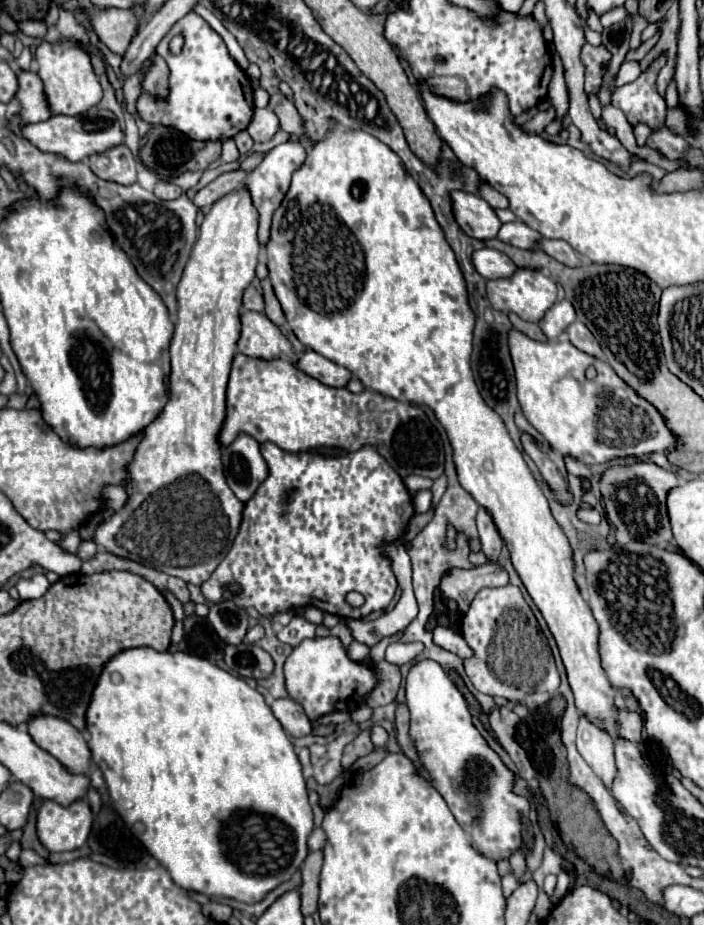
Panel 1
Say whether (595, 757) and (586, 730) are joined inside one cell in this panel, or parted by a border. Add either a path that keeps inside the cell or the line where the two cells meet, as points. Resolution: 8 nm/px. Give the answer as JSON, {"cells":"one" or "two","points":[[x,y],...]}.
{"cells":"one","points":[[595,753]]}

